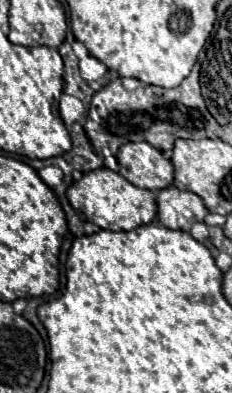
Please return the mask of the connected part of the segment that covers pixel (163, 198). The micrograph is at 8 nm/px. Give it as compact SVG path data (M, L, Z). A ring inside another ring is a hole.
M165 187L157 193L157 219L169 229L189 231L193 223L203 221L207 207L201 197L177 187Z

